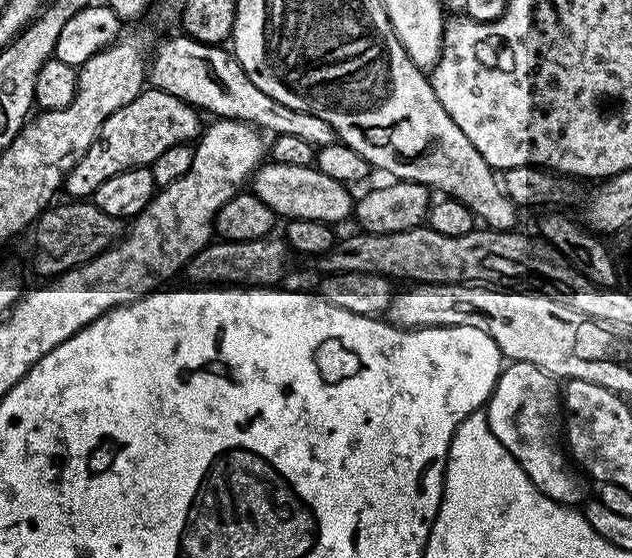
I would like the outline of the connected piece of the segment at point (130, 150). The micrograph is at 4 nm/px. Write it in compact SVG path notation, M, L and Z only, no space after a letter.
M152 87L142 89L138 97L119 107L119 111L115 111L115 115L108 117L103 127L99 127L99 135L91 147L87 147L83 159L75 163L72 171L65 176L64 192L69 192L68 196L73 199L92 198L93 192L103 187L111 175L152 166L163 151L196 142L203 129L200 115L196 108L175 95Z

